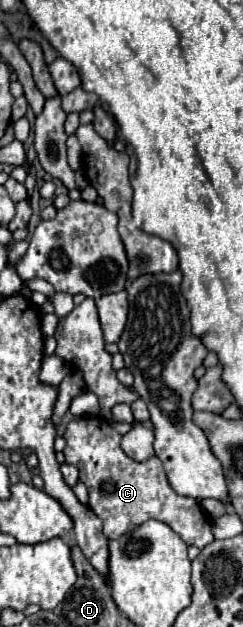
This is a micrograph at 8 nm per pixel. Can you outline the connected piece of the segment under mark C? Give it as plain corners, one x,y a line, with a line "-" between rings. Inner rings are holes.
101,417
73,419
65,433
65,463
79,469
79,477
89,491
89,507
103,521
103,533
107,539
119,539
125,533
135,531
149,519
167,523
187,545
203,549
215,537
211,533
211,521
199,509
197,499
177,495
167,483
167,475
157,457
145,463
135,463
121,449
121,435
107,425

